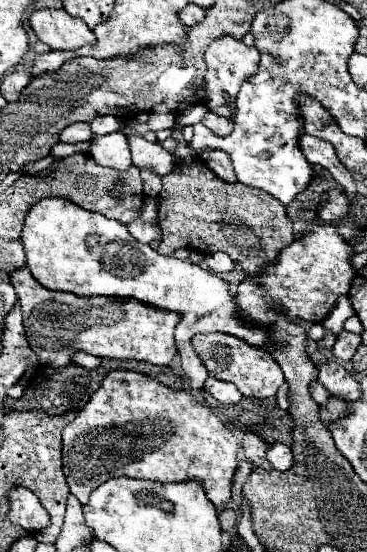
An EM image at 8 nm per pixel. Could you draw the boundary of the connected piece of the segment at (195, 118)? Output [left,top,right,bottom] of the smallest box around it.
[180,103,208,125]

